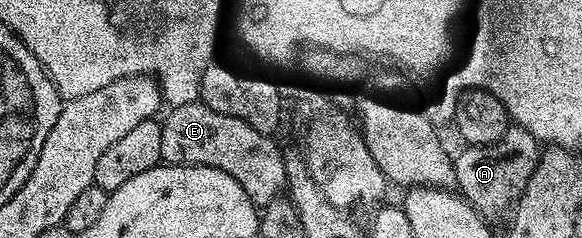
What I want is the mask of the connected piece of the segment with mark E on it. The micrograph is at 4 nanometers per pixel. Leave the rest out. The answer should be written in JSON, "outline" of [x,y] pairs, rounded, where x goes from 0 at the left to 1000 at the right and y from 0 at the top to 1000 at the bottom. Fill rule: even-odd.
{"outline":[[[347,429],[306,441],[278,500],[278,672],[306,702],[366,702],[395,727],[409,777],[423,803],[423,828],[452,878],[483,832],[491,786],[488,748],[490,639],[481,634],[466,567],[443,559],[436,525],[409,508],[409,492],[388,492],[375,458],[361,458]]]}

